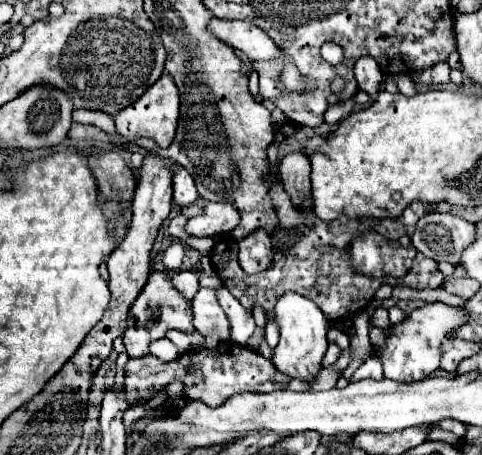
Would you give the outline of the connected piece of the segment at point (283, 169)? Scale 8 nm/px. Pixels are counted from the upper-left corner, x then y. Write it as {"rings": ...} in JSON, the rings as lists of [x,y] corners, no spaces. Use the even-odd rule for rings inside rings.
{"rings":[[[303,152],[289,154],[279,164],[279,176],[285,182],[285,190],[293,198],[293,206],[301,208],[305,204],[305,196],[311,196],[311,162]]]}

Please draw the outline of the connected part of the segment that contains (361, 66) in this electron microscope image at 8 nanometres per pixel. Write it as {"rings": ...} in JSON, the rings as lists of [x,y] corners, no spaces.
{"rings":[[[363,56],[363,58],[357,60],[357,64],[355,64],[355,78],[359,82],[359,90],[367,92],[375,100],[379,90],[381,90],[383,74],[381,74],[377,62],[371,56]]]}

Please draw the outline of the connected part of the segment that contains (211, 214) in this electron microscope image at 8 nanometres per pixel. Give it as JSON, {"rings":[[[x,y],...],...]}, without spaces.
{"rings":[[[207,202],[205,212],[187,222],[185,232],[191,236],[219,236],[229,234],[239,224],[239,214],[233,204]]]}

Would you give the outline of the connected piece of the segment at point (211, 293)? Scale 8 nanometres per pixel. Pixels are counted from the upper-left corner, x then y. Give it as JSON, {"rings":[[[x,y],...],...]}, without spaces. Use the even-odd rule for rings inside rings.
{"rings":[[[200,287],[191,302],[191,310],[195,330],[205,336],[205,348],[215,348],[219,342],[231,338],[229,320],[217,302],[215,289]]]}

